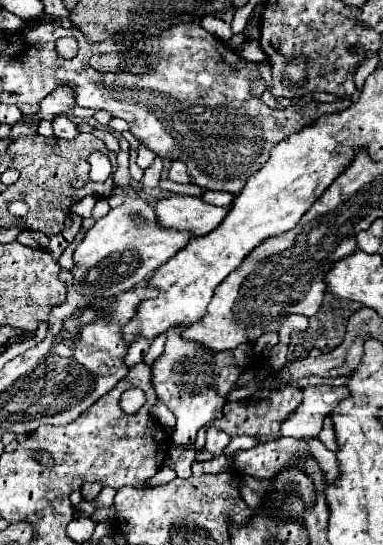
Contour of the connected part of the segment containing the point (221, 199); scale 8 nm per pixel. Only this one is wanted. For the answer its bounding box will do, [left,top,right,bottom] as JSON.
[203,191,235,207]

